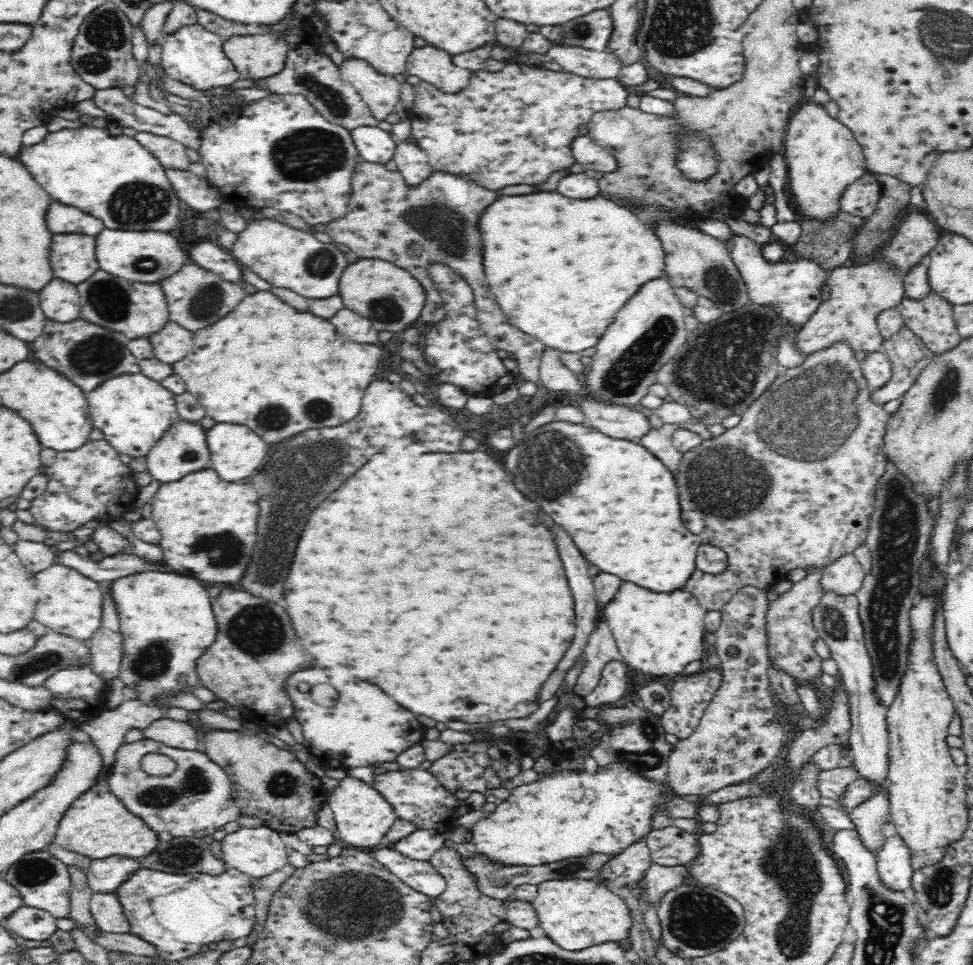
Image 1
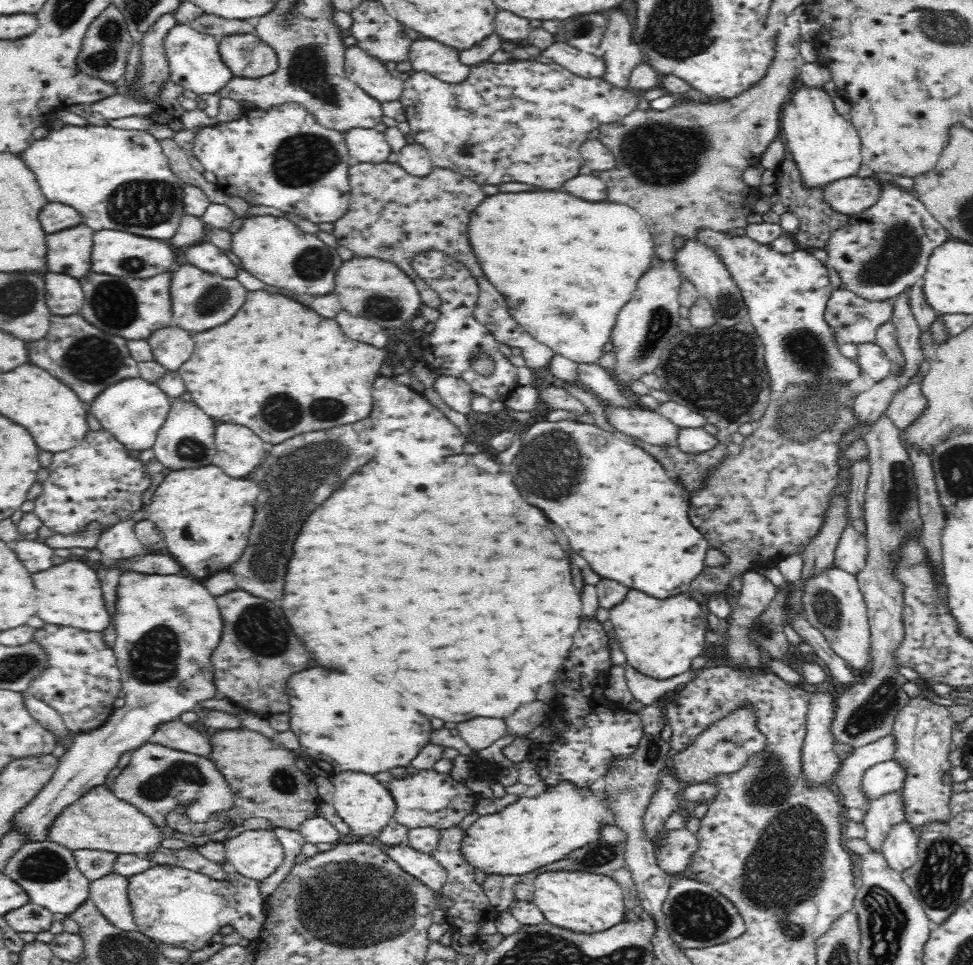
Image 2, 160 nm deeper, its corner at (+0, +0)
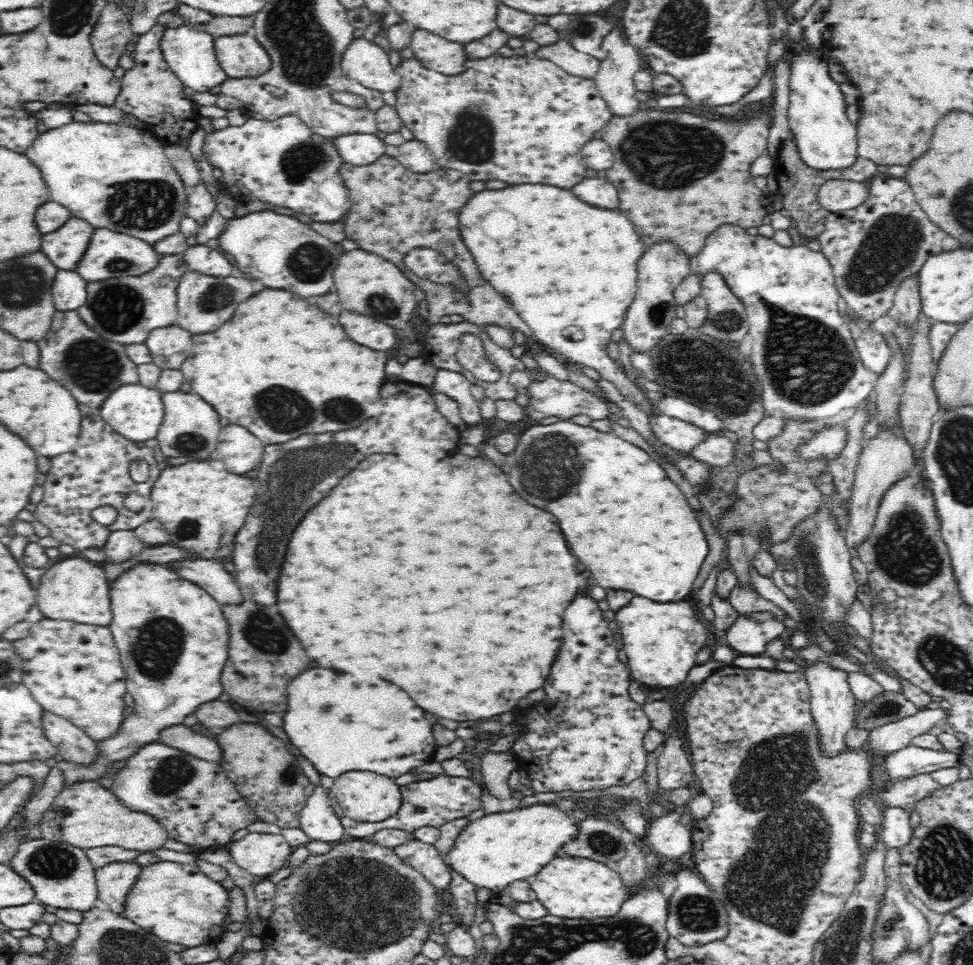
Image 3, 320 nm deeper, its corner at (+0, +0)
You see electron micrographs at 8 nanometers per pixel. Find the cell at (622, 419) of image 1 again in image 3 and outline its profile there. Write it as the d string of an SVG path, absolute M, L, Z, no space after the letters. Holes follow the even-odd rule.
M655 414L648 422L650 433L660 441L662 445L690 454L690 450L704 438L706 431L700 430L688 424L671 418L670 416Z

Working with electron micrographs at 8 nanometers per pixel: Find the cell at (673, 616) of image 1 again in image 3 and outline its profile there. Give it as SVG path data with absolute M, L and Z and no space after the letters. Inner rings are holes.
M634 596L628 606L622 606L615 614L620 628L627 666L632 678L645 685L678 686L686 678L688 670L697 663L694 656L708 644L708 631L698 620L696 609L688 601L652 602L648 598Z

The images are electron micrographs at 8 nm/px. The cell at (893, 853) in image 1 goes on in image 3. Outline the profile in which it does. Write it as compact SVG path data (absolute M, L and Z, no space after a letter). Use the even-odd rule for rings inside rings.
M899 808L883 810L883 819L879 828L879 835L886 846L902 850L912 840L913 830L910 825L910 812Z

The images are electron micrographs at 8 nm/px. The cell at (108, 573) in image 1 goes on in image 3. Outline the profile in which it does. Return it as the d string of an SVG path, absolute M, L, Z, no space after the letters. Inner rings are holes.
M173 560L165 566L180 578L204 588L222 604L239 603L244 598L234 577L223 569L222 561Z

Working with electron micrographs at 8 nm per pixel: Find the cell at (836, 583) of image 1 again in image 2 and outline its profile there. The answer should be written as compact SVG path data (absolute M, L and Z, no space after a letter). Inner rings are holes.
M847 525L838 539L833 568L857 577L866 566L867 554L866 535L858 532L852 525Z

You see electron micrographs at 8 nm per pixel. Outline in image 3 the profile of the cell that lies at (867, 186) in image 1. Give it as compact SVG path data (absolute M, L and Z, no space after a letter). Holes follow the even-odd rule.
M830 179L819 186L817 202L825 212L836 215L862 206L870 196L868 182Z

